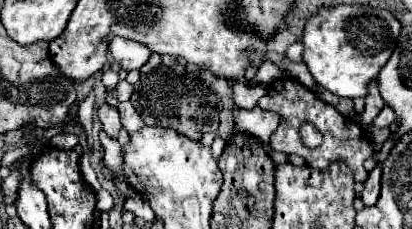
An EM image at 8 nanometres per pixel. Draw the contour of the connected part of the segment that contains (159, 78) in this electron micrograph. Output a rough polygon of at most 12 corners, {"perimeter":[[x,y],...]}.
{"perimeter":[[185,66],[141,74],[147,126],[193,140],[217,132],[221,100]]}

